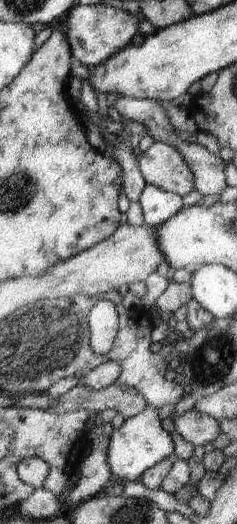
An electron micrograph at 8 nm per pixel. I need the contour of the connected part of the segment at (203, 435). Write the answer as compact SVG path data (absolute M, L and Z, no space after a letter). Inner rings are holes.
M194 408L175 416L172 421L178 435L193 446L214 441L220 432L217 420Z

